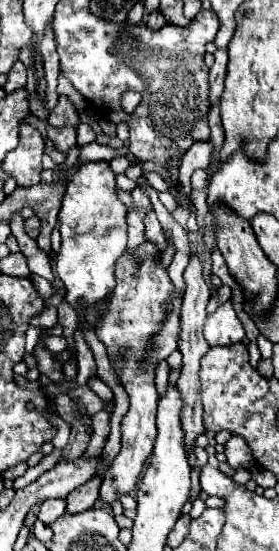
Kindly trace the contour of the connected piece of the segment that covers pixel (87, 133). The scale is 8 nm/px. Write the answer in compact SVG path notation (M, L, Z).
M79 124L77 126L77 146L85 146L95 140L95 132L89 124Z

